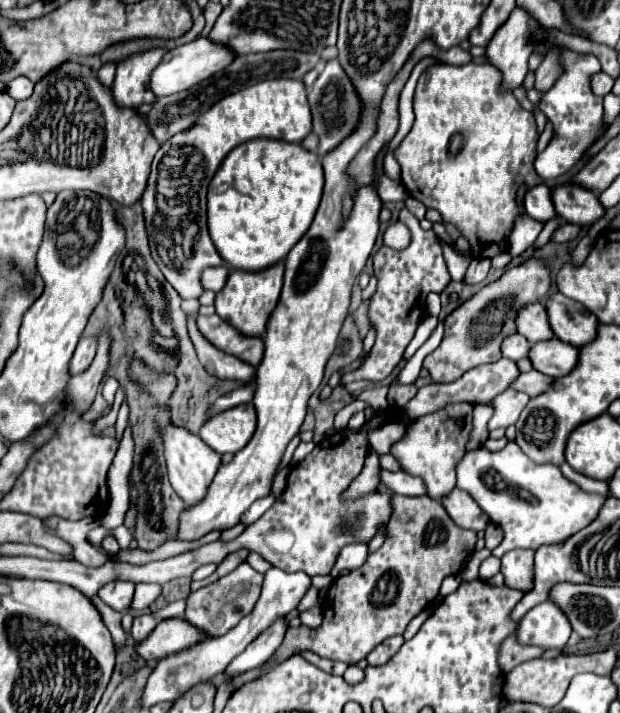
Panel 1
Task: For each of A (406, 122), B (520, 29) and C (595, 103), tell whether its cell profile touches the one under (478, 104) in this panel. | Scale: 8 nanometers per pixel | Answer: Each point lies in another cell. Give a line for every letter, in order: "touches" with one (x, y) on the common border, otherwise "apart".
A: touches (412, 105)
B: touches (501, 78)
C: touches (535, 169)

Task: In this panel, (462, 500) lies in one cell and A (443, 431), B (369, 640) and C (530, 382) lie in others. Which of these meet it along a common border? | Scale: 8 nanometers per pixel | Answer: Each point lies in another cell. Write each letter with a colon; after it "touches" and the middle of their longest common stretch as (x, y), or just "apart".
A: touches (448, 494)
B: touches (453, 520)
C: apart

